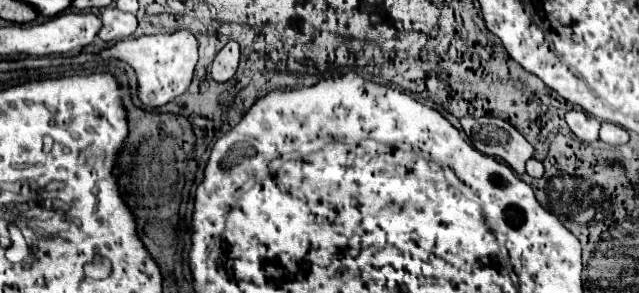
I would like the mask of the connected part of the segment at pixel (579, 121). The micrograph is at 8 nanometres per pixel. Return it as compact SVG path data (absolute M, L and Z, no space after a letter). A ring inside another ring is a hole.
M570 110L566 114L566 122L570 126L570 130L586 144L590 142L596 142L598 140L598 130L600 130L600 122L586 114L586 112L580 112L580 110Z

